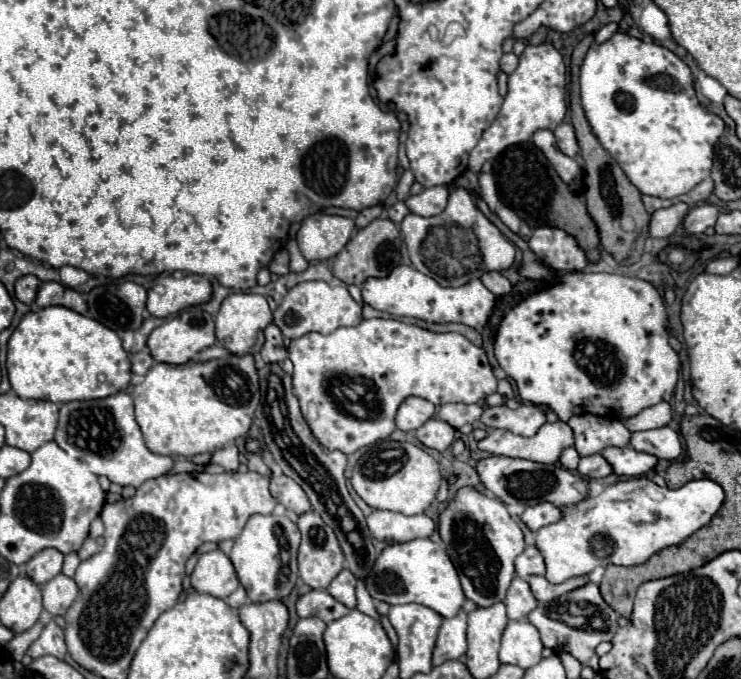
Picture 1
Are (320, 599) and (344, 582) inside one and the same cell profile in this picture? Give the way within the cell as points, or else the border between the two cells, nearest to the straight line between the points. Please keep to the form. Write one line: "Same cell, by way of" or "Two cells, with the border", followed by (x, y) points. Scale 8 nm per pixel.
Two cells, with the border (326, 589), (330, 596), (333, 596), (338, 602), (341, 602), (350, 609)

